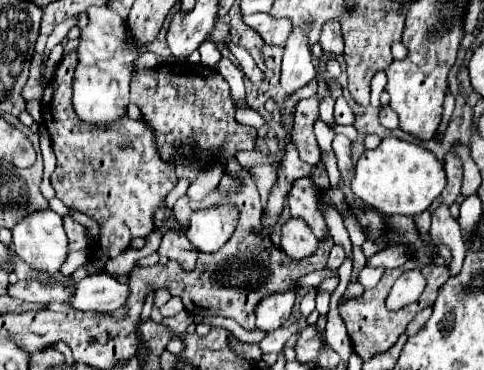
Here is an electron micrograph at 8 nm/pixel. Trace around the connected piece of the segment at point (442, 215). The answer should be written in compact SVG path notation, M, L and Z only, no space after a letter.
M440 203L438 209L432 213L432 229L430 237L438 239L438 243L450 245L452 251L452 263L450 263L450 275L458 275L462 269L462 261L466 255L466 245L462 241L460 225L456 219L452 219L446 203Z

